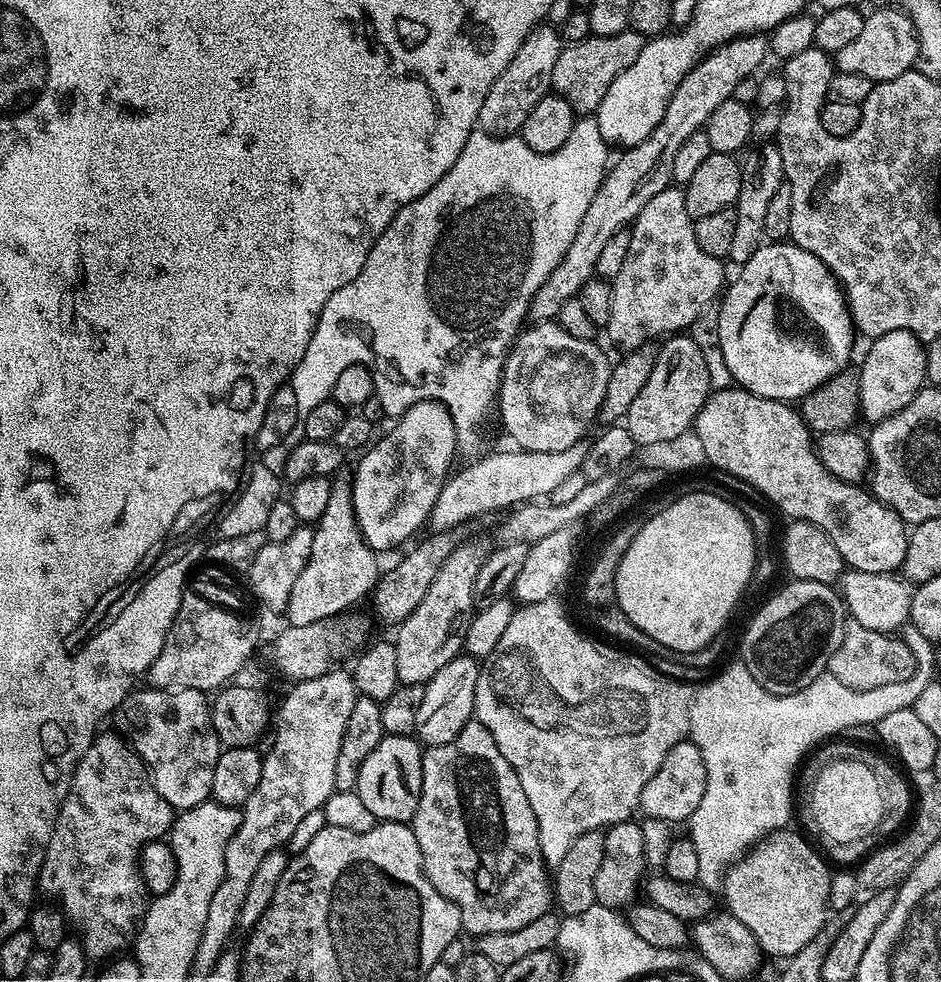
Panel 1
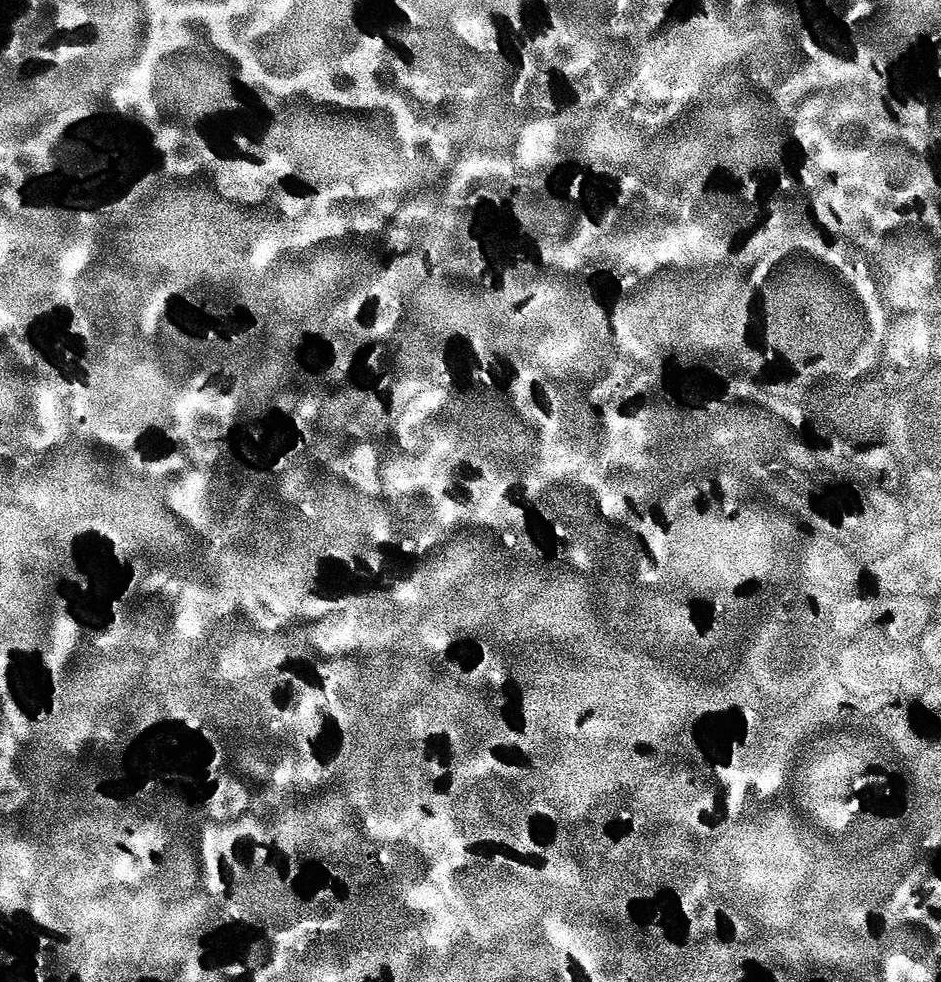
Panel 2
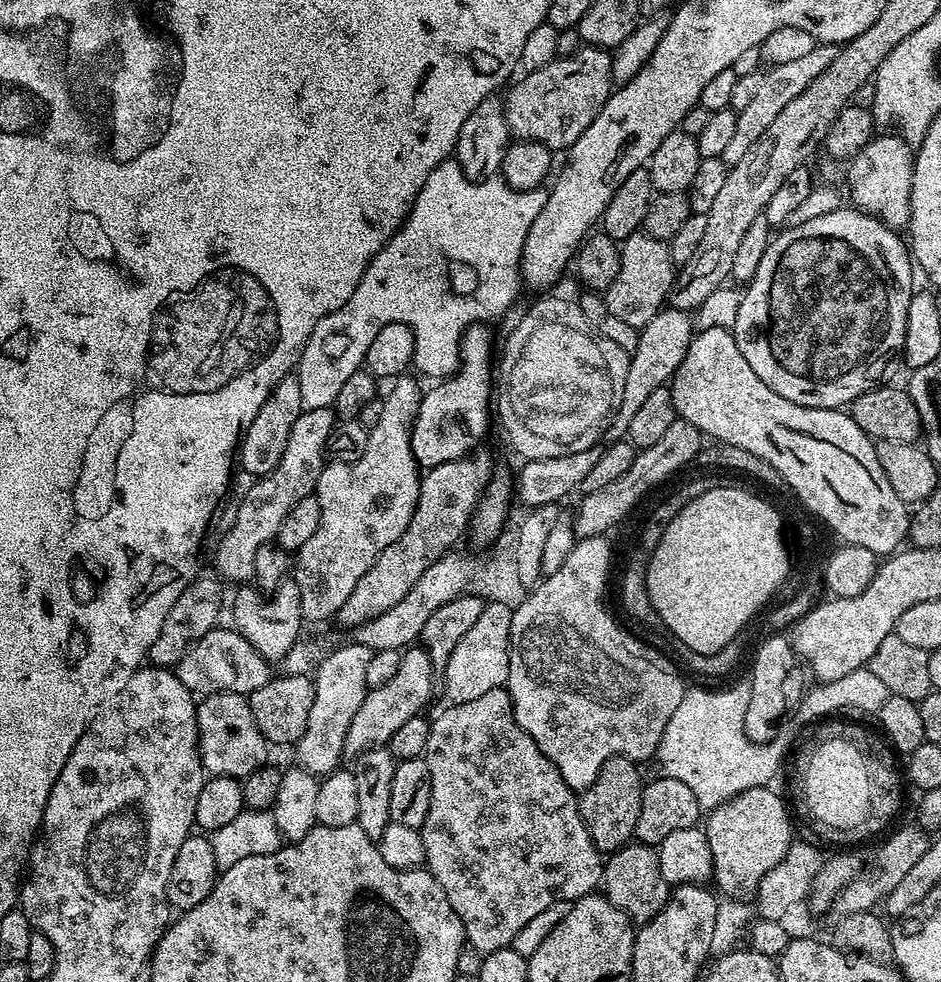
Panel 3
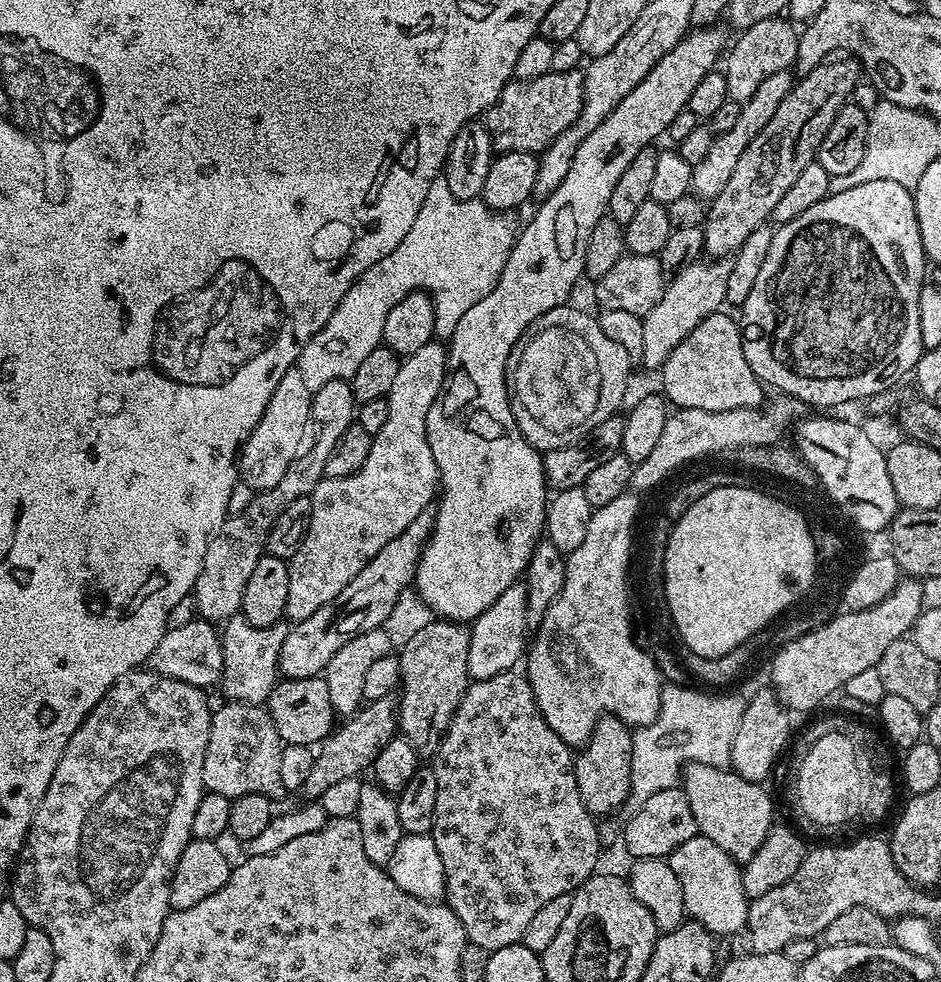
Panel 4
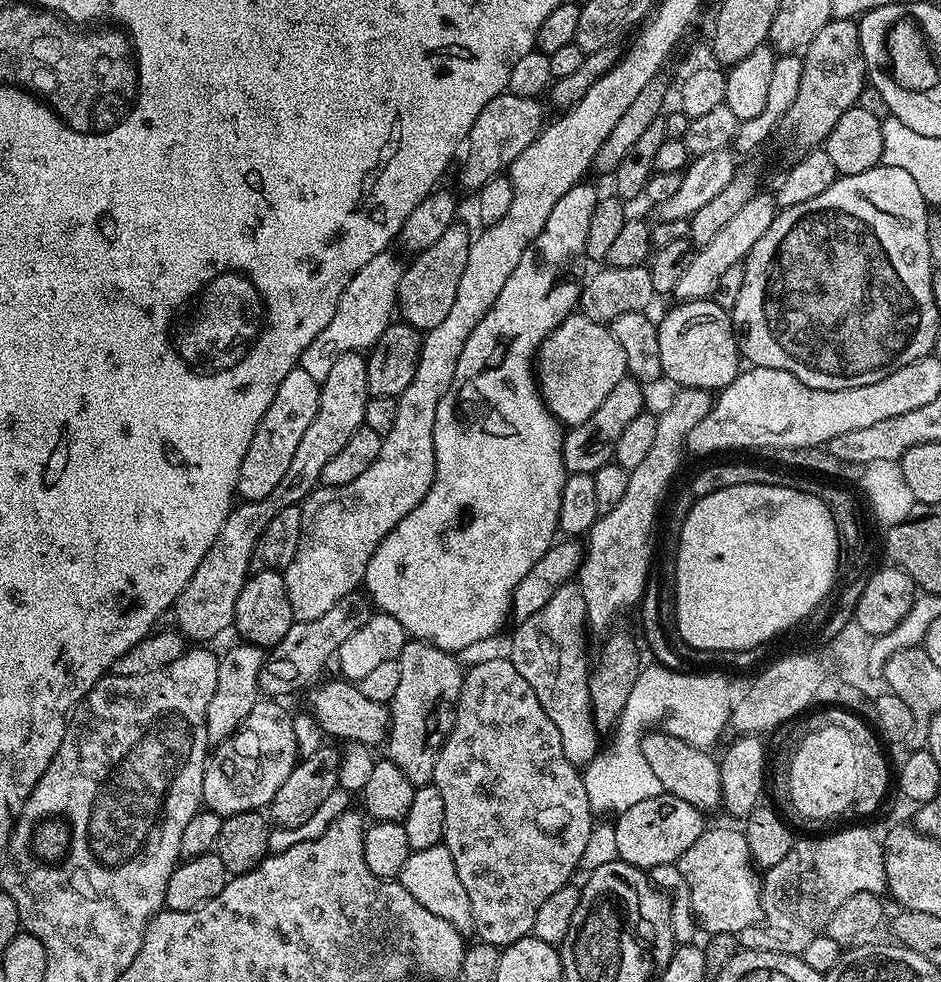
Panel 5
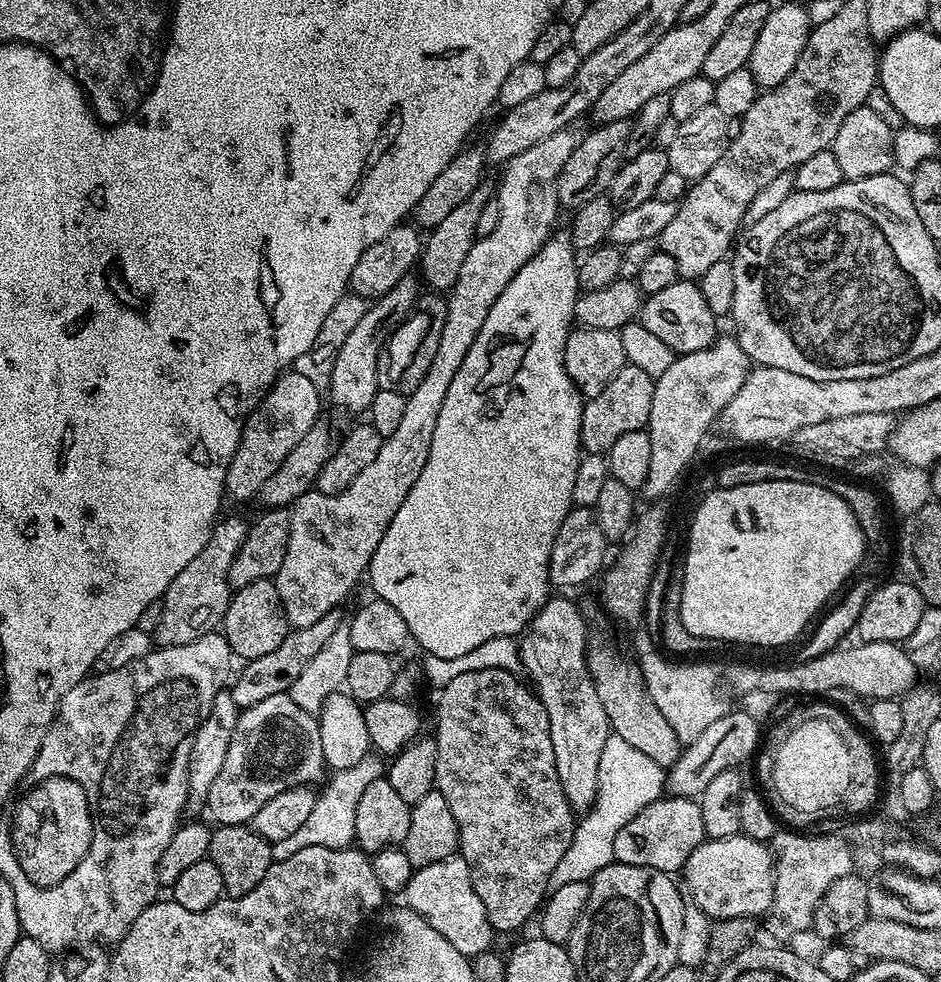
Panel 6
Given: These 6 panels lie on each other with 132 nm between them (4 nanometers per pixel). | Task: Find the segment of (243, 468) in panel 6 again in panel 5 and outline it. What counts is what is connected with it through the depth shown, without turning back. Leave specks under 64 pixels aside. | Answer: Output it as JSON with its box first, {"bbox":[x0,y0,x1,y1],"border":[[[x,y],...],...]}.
{"bbox":[236,366,321,501],"border":[[[299,366],[292,368],[286,378],[278,386],[278,394],[274,394],[274,402],[262,414],[262,422],[254,430],[254,438],[246,450],[246,458],[242,458],[242,466],[238,470],[236,491],[241,501],[266,498],[282,478],[286,478],[286,470],[294,459],[294,450],[298,450],[298,442],[302,442],[302,434],[306,434],[310,422],[314,422],[314,414],[318,414],[321,381],[310,378],[306,370]]]}

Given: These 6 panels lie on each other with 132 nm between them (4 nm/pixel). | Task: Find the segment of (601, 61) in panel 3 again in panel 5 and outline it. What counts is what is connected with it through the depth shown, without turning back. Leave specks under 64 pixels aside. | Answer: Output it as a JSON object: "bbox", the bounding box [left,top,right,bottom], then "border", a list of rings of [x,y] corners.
{"bbox":[460,91,545,194],"border":[[[505,91],[501,96],[490,98],[486,106],[482,106],[482,114],[474,118],[474,126],[466,141],[466,151],[463,153],[464,165],[460,168],[460,184],[469,194],[480,191],[480,187],[490,178],[501,175],[534,142],[540,129],[545,127],[544,108],[535,96],[515,96],[513,92]]]}

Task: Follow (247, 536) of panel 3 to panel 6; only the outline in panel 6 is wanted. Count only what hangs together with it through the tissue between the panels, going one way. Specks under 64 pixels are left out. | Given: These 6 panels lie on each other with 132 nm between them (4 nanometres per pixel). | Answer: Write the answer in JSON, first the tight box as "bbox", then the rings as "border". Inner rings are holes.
{"bbox":[154,274,422,647],"border":[[[409,274],[394,286],[384,296],[371,301],[365,307],[362,318],[358,318],[358,323],[350,334],[346,334],[346,342],[338,350],[338,354],[332,360],[332,377],[326,389],[327,395],[332,395],[332,400],[344,412],[367,413],[370,402],[374,402],[374,394],[380,391],[378,386],[378,354],[386,346],[386,342],[398,330],[398,326],[410,315],[415,308],[422,288],[417,277]],[[226,516],[217,519],[210,534],[210,542],[206,542],[202,554],[198,554],[194,562],[188,563],[186,570],[182,570],[182,574],[178,574],[178,578],[174,578],[174,582],[170,582],[162,593],[158,604],[160,621],[154,629],[154,640],[159,647],[182,646],[221,627],[233,593],[233,589],[228,586],[230,562],[234,562],[242,542],[246,542],[250,527],[247,519],[244,521],[240,516]]]}

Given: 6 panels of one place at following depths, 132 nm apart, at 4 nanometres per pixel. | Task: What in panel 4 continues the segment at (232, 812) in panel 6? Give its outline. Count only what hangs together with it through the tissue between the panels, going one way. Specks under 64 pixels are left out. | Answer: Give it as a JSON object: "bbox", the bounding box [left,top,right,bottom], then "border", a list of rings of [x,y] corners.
{"bbox":[202,702,282,798],"border":[[[224,702],[221,705],[220,709],[217,707],[212,713],[212,729],[210,730],[210,738],[206,746],[206,758],[202,762],[202,782],[204,783],[205,789],[214,794],[222,794],[229,798],[245,796],[246,794],[262,794],[263,796],[271,797],[273,795],[272,792],[279,793],[281,786],[280,775],[278,774],[278,762],[282,762],[282,754],[280,753],[282,741],[278,730],[274,726],[274,722],[270,718],[267,707],[258,704],[237,704],[235,702]]]}

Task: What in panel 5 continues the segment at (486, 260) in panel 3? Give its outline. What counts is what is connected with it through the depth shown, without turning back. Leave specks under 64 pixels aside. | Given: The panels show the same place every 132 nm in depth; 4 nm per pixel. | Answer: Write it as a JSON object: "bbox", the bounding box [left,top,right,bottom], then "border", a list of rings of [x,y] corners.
{"bbox":[298,251,405,382],"border":[[[387,251],[370,258],[370,262],[350,278],[350,286],[342,290],[342,298],[338,302],[338,310],[334,310],[334,318],[330,318],[330,326],[326,326],[326,330],[322,330],[322,334],[318,334],[318,338],[314,338],[300,356],[298,366],[306,370],[310,378],[323,382],[326,374],[330,374],[330,366],[334,366],[334,358],[353,350],[371,349],[388,328],[394,316],[394,294],[405,270],[405,265],[399,264],[392,255]]]}

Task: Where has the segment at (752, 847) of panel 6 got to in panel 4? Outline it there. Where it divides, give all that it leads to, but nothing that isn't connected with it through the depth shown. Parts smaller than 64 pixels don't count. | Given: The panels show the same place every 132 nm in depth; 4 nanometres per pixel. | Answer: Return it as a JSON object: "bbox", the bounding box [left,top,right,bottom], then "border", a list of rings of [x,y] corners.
{"bbox":[667,834,750,938],"border":[[[698,834],[690,838],[690,842],[682,842],[682,846],[667,857],[667,862],[682,886],[684,911],[691,919],[706,926],[706,930],[716,938],[732,938],[744,931],[750,898],[742,886],[741,865],[732,860],[722,846]]]}

